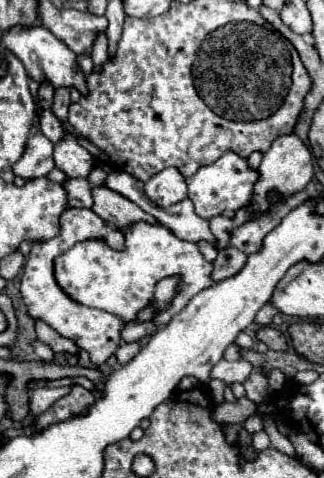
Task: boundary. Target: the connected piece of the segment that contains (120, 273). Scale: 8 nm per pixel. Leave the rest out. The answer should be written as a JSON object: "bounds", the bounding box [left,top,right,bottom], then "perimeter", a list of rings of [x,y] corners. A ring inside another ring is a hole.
{"bounds":[54,221,212,343],"perimeter":[[[138,221],[126,227],[120,227],[124,235],[124,249],[112,249],[104,239],[86,239],[78,241],[72,249],[54,259],[54,277],[58,287],[76,303],[86,307],[96,307],[108,311],[122,319],[122,341],[136,343],[142,337],[154,335],[158,329],[168,325],[168,321],[186,307],[186,303],[206,287],[212,287],[212,263],[208,263],[198,245],[174,237],[160,223]],[[166,277],[180,277],[176,295],[170,305],[156,313],[150,321],[136,321],[138,313],[148,307],[154,299],[154,287]]]}

